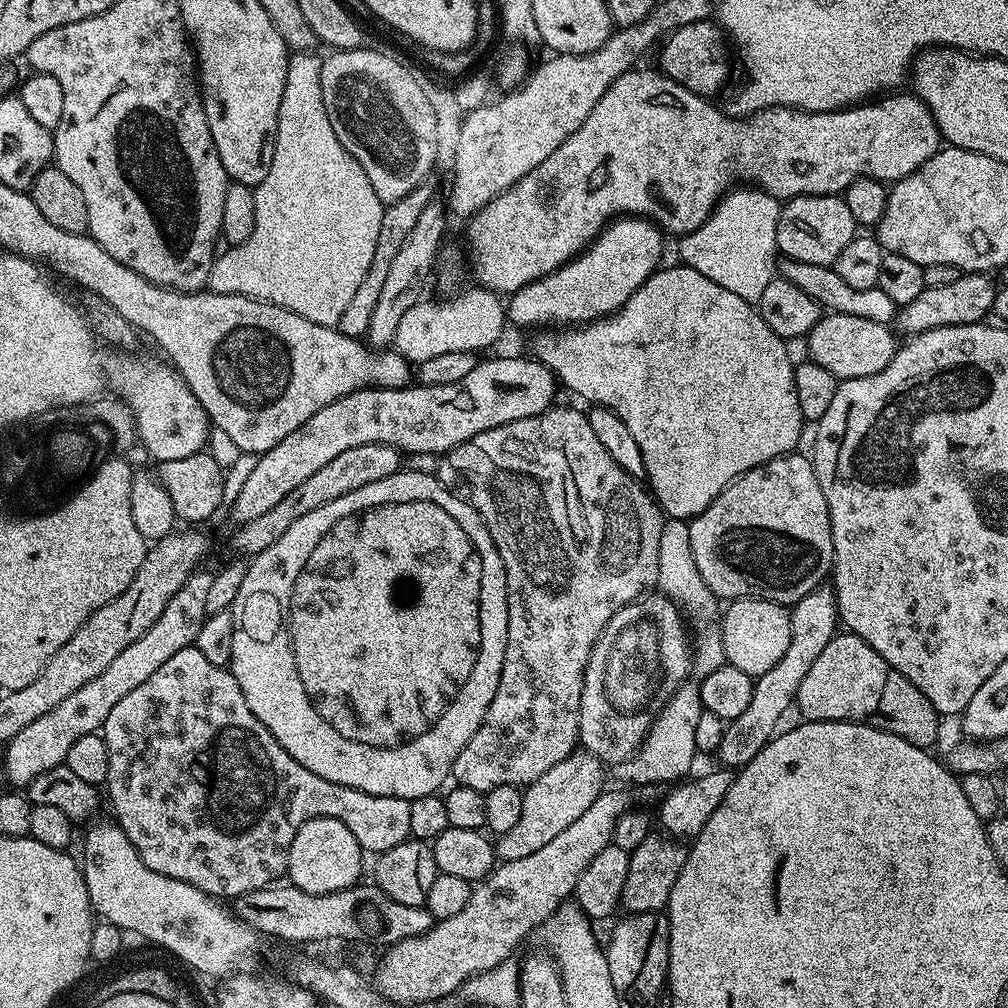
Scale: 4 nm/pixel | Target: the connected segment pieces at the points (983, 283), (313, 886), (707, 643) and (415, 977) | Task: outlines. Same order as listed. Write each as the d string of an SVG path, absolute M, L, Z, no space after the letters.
M965 272L954 282L946 286L925 287L914 302L903 305L896 313L895 327L909 337L922 334L926 330L934 330L942 326L962 326L963 324L978 324L989 319L994 298L996 297L997 281L992 281L991 275L982 272Z
M314 818L306 822L294 834L294 842L290 842L288 855L288 871L286 873L291 887L306 890L306 894L330 894L343 888L351 888L361 879L360 871L364 868L366 853L360 847L358 838L350 834L338 818Z
M671 518L664 521L662 538L658 538L658 588L677 608L686 613L687 619L691 623L693 620L697 624L696 632L694 628L695 671L704 677L711 671L722 667L726 661L720 637L720 625L716 622L708 624L712 619L714 619L713 621L717 619L718 598L709 590L706 582L702 582L702 574L698 574L698 566L694 566L694 554L690 550L690 530L685 521Z
M655 787L628 788L616 788L613 792L601 791L600 796L590 802L589 808L571 826L566 826L562 834L557 834L551 842L546 842L546 846L534 850L534 854L526 858L497 863L492 871L473 887L470 902L466 902L466 907L458 914L435 921L432 929L426 934L418 934L418 938L404 938L402 942L387 945L383 949L384 957L376 968L376 980L374 979L374 987L380 995L397 1006L428 1004L431 1000L440 1000L443 996L450 995L451 992L459 993L465 980L472 976L481 976L486 970L494 970L494 966L513 959L517 955L516 947L535 928L537 931L567 901L564 900L567 896L569 899L575 893L578 878L582 878L586 866L590 866L590 862L594 862L594 858L598 858L598 854L602 854L602 850L606 850L606 846L612 843L618 818L643 805L640 804L643 800L657 799Z

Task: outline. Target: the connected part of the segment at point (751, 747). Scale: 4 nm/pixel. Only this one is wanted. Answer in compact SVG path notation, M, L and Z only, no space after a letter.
M821 586L810 590L796 604L790 608L790 646L786 646L786 654L766 674L755 677L750 706L738 715L738 718L727 721L722 742L715 752L715 759L729 770L745 768L757 754L760 753L769 740L777 735L781 727L780 719L796 702L798 686L802 686L802 678L814 666L818 654L826 650L826 642L830 642L838 632L838 613L836 611L836 593L831 587Z

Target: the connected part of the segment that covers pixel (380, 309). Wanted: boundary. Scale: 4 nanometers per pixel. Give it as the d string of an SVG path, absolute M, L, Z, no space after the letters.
M433 202L424 207L418 222L410 230L410 234L406 234L406 238L402 241L402 250L398 250L390 271L386 273L378 303L374 306L374 314L370 318L366 337L369 345L391 345L395 338L398 322L401 321L406 310L422 300L425 295L423 294L423 284L427 282L431 272L433 275L438 264L441 247L445 243L444 231L448 228L447 219L449 220L449 217L446 215L445 205Z

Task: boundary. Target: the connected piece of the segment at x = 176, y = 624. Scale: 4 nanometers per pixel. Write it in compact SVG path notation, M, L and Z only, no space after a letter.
M197 570L193 572L190 578L166 602L166 610L158 614L158 622L142 634L142 638L137 638L135 642L130 642L98 678L90 678L86 686L79 690L74 690L74 694L68 695L63 702L58 702L54 710L42 714L42 718L37 718L35 722L30 722L30 726L18 730L14 738L8 741L4 752L4 776L9 780L11 787L16 790L27 789L38 774L46 774L46 770L54 770L54 766L65 763L70 754L70 746L78 742L78 738L95 736L103 729L106 718L110 718L110 710L126 698L126 694L131 694L137 686L142 686L150 674L154 674L165 664L165 662L174 658L178 650L186 650L193 647L198 638L198 630L202 630L202 622L209 615L206 610L206 597L210 591L210 582L213 573L211 571Z

